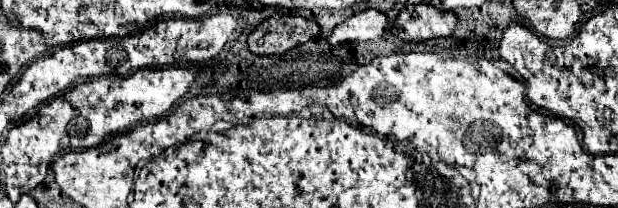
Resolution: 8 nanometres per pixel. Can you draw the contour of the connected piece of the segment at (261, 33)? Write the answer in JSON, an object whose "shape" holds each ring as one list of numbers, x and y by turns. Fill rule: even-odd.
{"shape":[[271,16,249,34,247,48,261,56,283,54,315,36,319,36,315,20,307,20,303,16]]}

